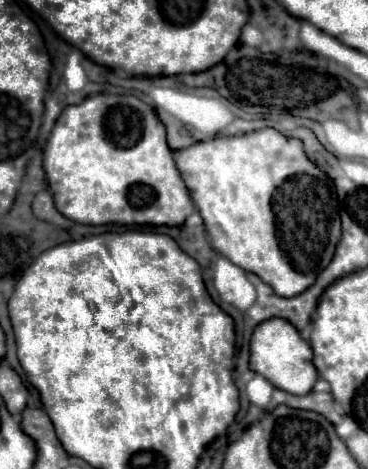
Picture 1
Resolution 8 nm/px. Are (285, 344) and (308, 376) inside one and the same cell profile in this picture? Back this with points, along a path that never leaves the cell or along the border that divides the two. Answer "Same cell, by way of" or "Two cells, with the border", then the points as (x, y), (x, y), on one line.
Same cell, by way of (293, 359), (308, 371)

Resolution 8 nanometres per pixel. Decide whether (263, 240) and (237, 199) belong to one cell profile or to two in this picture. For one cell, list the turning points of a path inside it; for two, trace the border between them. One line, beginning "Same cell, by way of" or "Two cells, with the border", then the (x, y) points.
Same cell, by way of (258, 215)

